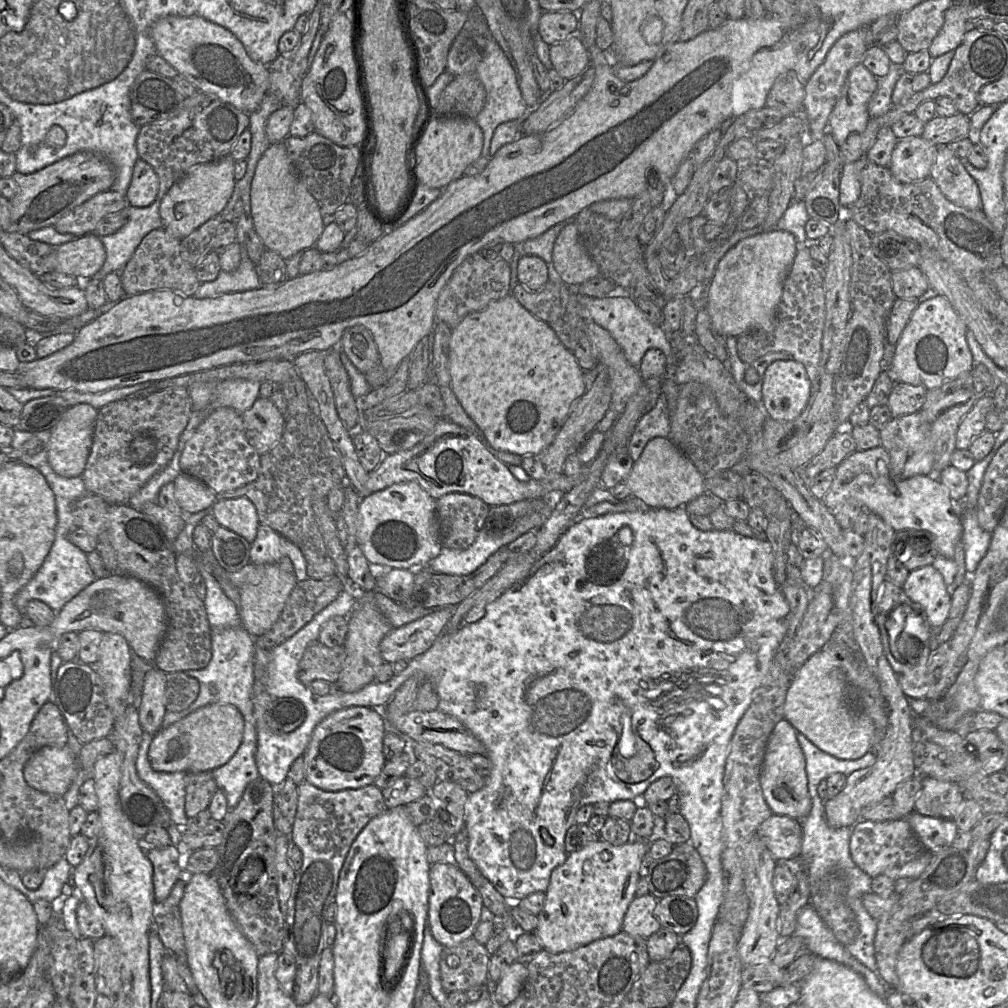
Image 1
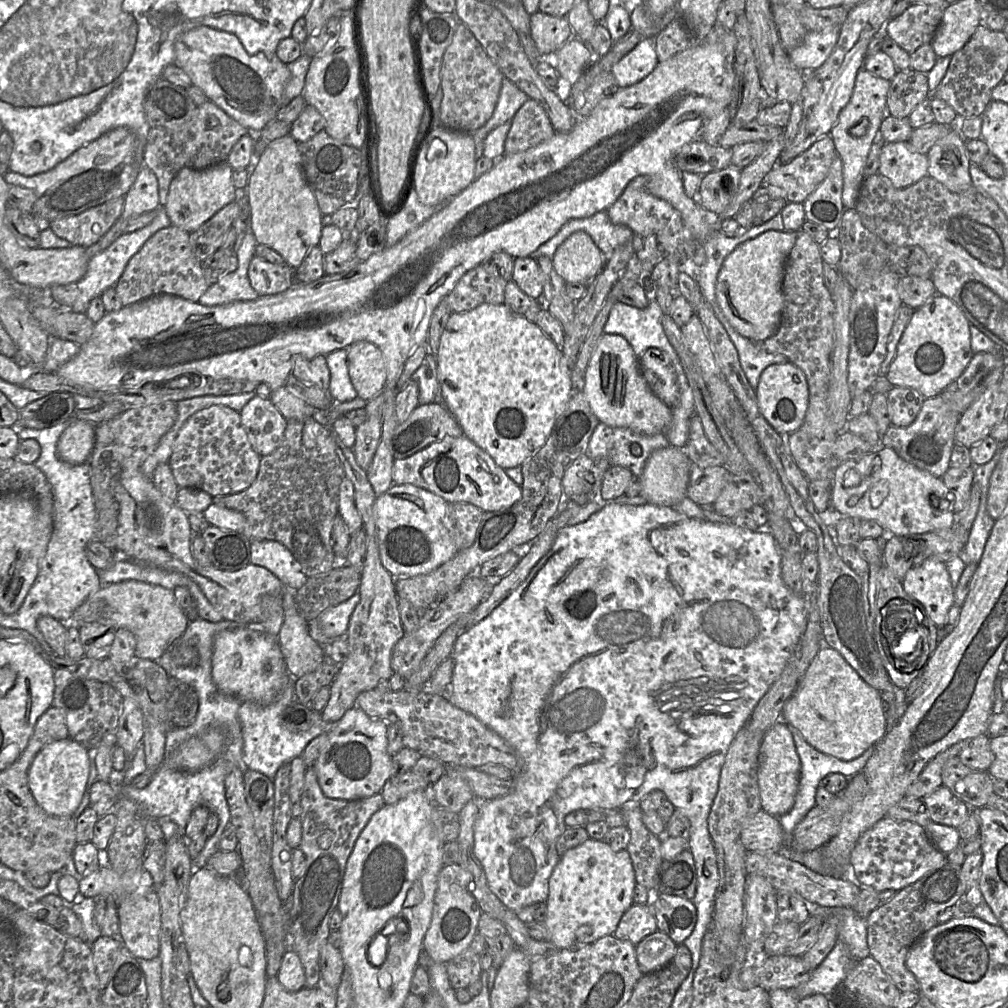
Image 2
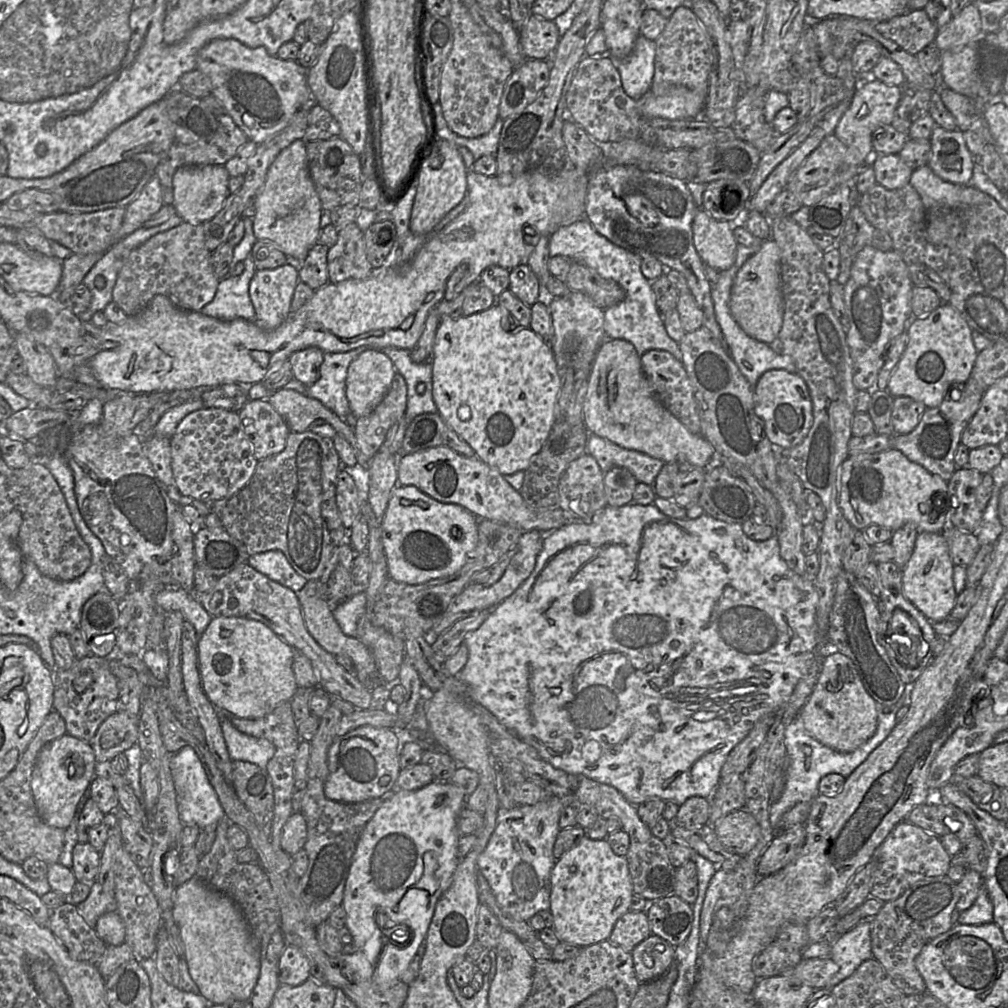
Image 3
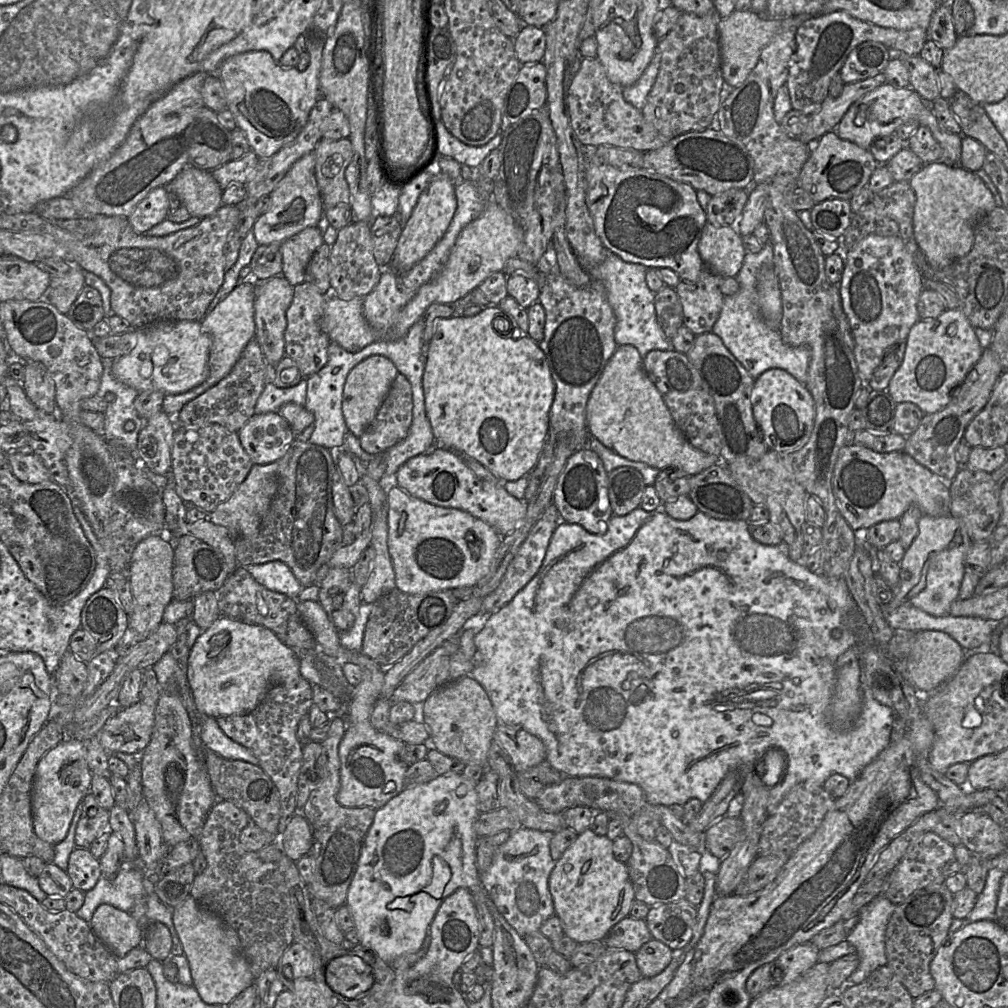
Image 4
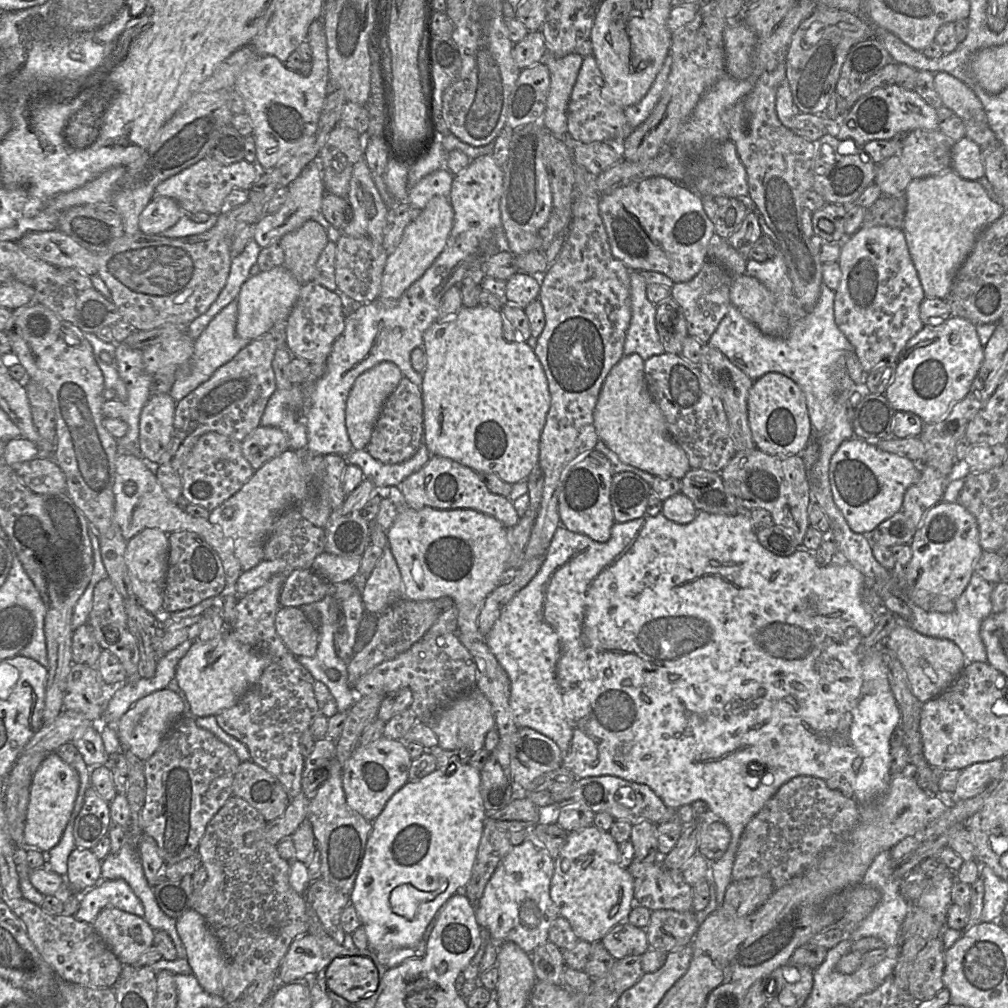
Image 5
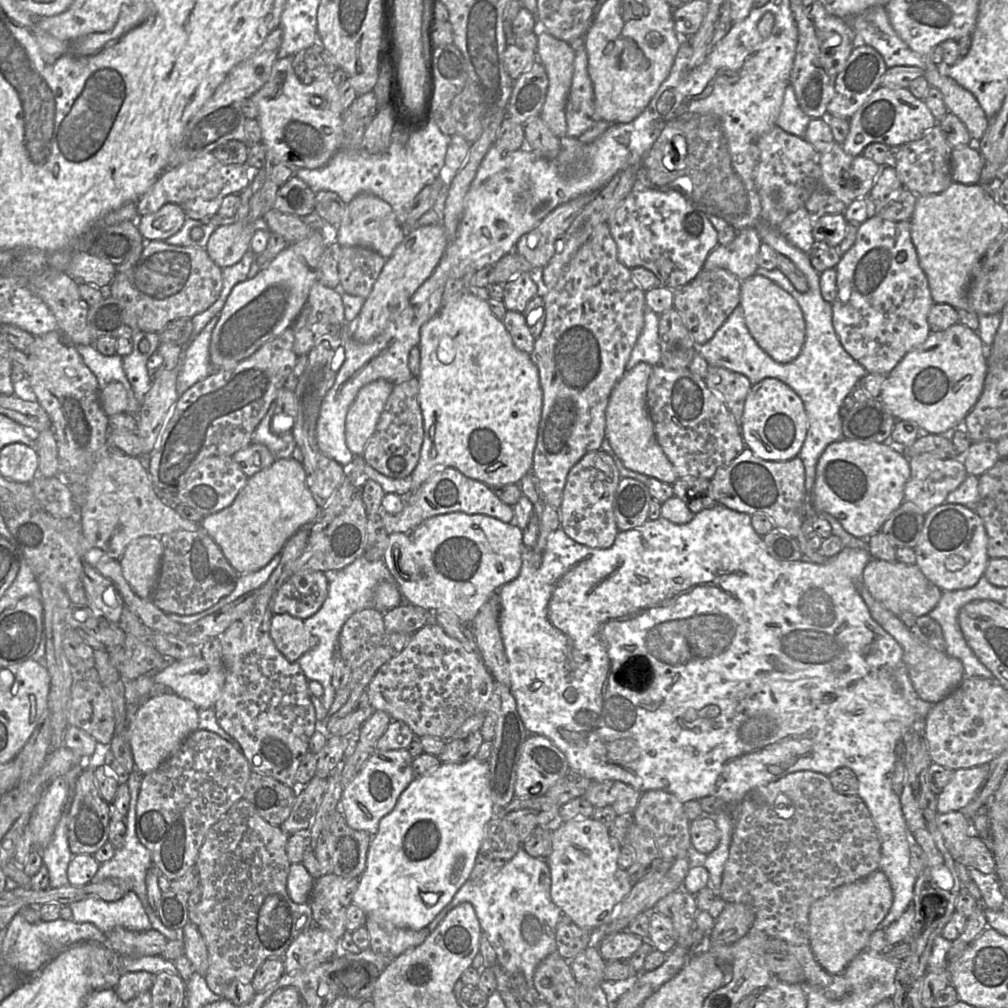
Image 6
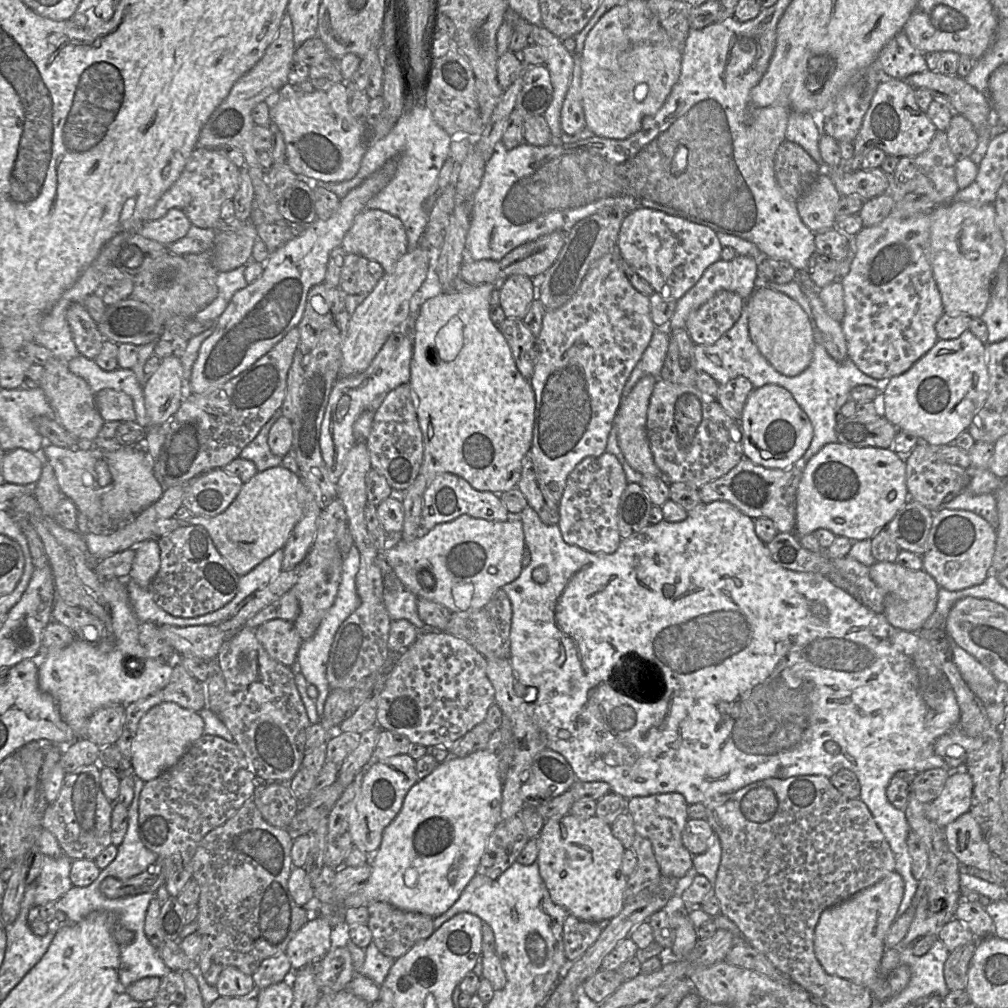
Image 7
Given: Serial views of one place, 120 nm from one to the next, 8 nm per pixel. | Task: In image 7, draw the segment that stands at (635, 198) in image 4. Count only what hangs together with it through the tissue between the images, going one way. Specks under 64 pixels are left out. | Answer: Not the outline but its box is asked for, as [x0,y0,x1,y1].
[617,208,722,298]

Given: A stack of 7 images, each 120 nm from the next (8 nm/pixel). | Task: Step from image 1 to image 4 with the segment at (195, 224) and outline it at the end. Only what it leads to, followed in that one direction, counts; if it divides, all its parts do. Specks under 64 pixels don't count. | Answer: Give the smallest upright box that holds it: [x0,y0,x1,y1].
[169,165,223,219]

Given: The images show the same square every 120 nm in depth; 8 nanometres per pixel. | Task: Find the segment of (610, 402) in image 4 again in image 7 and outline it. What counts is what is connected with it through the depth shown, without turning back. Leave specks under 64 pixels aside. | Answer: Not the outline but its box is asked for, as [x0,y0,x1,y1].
[614,375,666,481]

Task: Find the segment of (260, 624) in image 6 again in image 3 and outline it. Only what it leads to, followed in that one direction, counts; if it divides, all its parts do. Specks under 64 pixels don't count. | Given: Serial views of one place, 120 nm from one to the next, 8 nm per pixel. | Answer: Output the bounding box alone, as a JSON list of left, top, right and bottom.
[229,701,301,849]

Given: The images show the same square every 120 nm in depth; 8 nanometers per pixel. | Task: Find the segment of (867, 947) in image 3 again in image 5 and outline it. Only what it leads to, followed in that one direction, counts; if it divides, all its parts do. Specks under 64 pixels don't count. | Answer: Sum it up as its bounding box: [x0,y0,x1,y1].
[849,850,911,987]

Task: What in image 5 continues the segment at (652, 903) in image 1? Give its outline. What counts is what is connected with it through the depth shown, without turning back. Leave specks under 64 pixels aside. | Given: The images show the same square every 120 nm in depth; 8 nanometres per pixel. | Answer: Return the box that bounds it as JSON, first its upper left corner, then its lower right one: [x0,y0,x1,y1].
[601,921,650,960]

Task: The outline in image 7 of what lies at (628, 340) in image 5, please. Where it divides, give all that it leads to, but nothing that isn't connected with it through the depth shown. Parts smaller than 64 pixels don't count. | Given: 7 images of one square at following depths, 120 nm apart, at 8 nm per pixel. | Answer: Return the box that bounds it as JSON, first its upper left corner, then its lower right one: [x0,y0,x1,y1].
[622,325,669,398]

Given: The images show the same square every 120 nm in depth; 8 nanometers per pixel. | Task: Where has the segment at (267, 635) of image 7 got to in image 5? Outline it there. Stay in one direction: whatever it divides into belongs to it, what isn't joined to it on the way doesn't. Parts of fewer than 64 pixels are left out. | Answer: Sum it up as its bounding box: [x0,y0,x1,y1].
[275,607,319,656]

